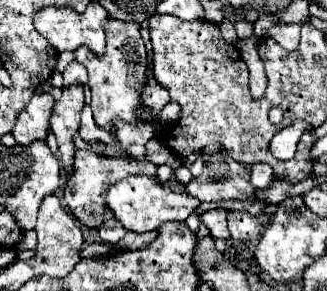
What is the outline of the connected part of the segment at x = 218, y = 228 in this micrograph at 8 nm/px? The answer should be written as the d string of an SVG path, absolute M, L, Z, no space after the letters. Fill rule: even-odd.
M212 209L212 211L206 211L206 213L200 215L202 223L210 229L214 239L230 239L230 231L228 231L228 225L226 225L226 215L228 215L226 209Z

